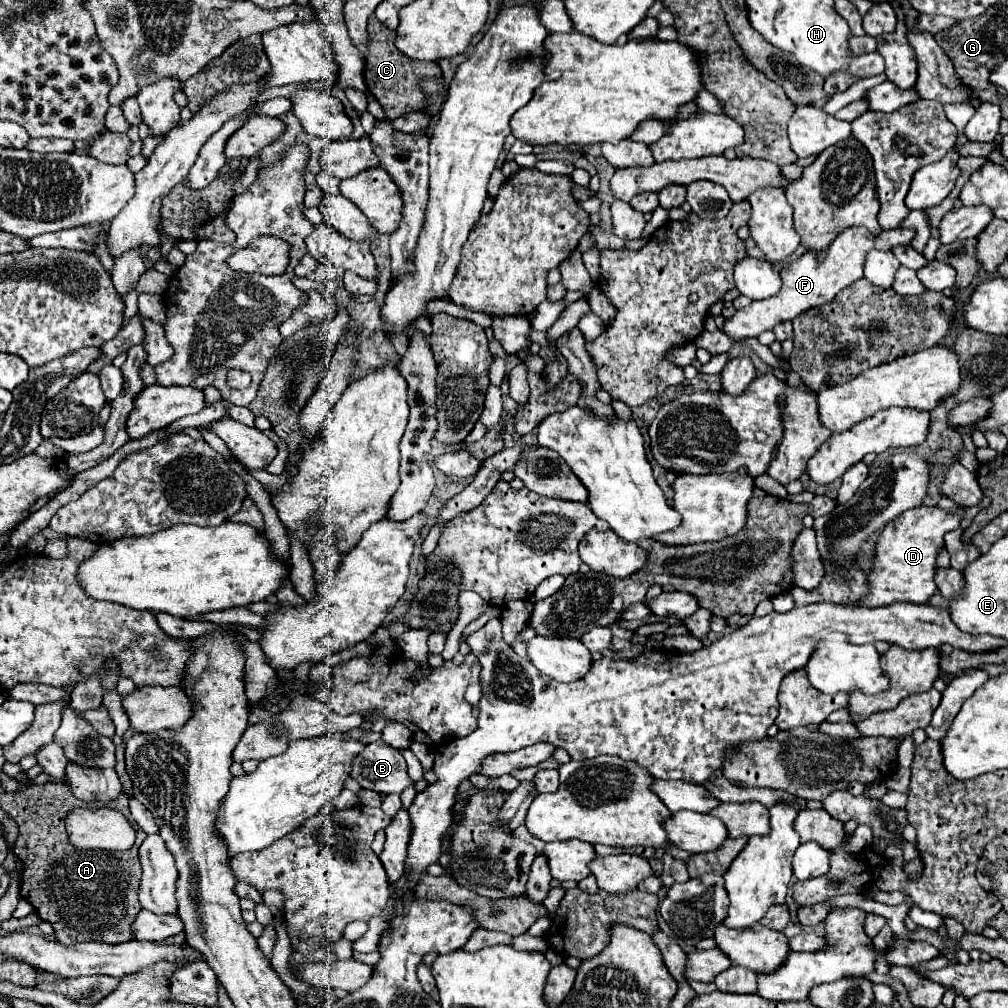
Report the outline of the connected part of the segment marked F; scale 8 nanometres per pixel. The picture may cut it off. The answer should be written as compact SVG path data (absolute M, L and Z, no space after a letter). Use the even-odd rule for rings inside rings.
M851 226L843 230L827 248L825 256L819 258L815 250L805 252L801 258L793 260L787 264L779 274L781 274L781 290L765 300L753 300L749 306L737 310L731 318L725 320L723 332L731 340L745 340L745 338L757 338L765 330L773 330L775 324L793 320L799 316L803 310L815 308L815 306L825 306L835 298L839 290L845 286L851 286L851 282L863 278L863 258L867 250L877 248L877 250L891 250L895 246L909 246L911 238L915 236L913 230L907 228L895 228L895 230L883 230L881 234L871 234L865 226Z

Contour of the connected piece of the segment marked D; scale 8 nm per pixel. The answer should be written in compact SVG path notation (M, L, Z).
M917 506L903 512L899 518L889 522L877 538L873 568L867 572L869 594L861 598L863 606L887 606L891 602L913 602L927 604L937 592L935 586L935 556L943 546L943 536L949 530L959 528L963 510L939 510L935 506Z

